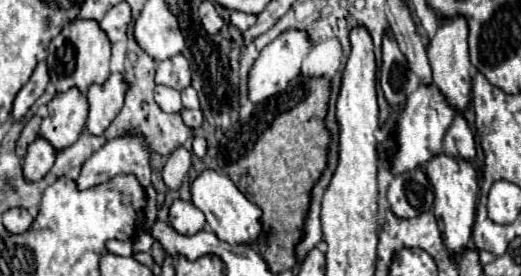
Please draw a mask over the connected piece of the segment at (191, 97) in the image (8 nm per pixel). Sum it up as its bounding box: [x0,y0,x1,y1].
[181,87,199,109]

